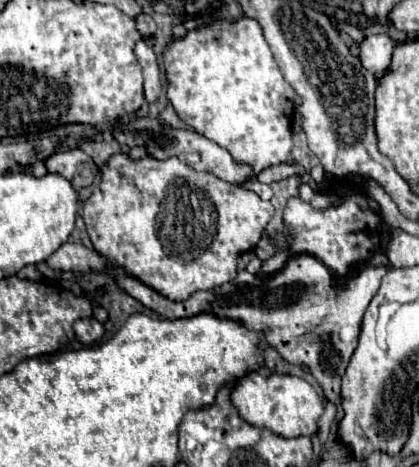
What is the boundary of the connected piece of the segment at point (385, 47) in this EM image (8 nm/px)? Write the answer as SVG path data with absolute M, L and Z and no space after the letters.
M381 33L381 35L369 35L359 45L359 59L365 69L369 69L375 77L381 77L391 63L391 51L395 47L395 41Z

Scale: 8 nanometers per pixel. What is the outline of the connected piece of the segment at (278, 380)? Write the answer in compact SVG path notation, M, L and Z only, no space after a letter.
M255 371L247 377L239 379L233 389L233 405L239 409L241 417L247 419L251 425L267 427L269 431L281 437L301 437L301 435L315 435L319 431L317 419L323 415L325 403L317 395L317 391L301 377L283 375L275 371Z

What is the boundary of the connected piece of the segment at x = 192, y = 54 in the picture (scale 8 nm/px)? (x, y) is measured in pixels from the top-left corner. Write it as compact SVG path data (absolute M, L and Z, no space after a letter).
M243 17L233 23L215 21L207 27L199 27L197 31L189 31L185 39L175 39L165 49L165 65L169 79L167 97L179 117L199 135L225 147L237 161L251 165L255 173L279 165L289 157L289 151L293 147L291 119L295 109L295 91L283 79L255 19Z

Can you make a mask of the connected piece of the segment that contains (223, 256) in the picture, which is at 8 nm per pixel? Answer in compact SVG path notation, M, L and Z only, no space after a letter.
M115 153L101 167L101 183L83 203L81 217L87 223L93 249L107 257L113 267L125 269L127 275L139 279L169 301L185 301L195 291L215 289L233 281L239 273L239 255L257 247L273 213L273 205L265 205L257 193L227 185L207 171L195 171L177 157L161 161L145 155L135 161L127 153Z

